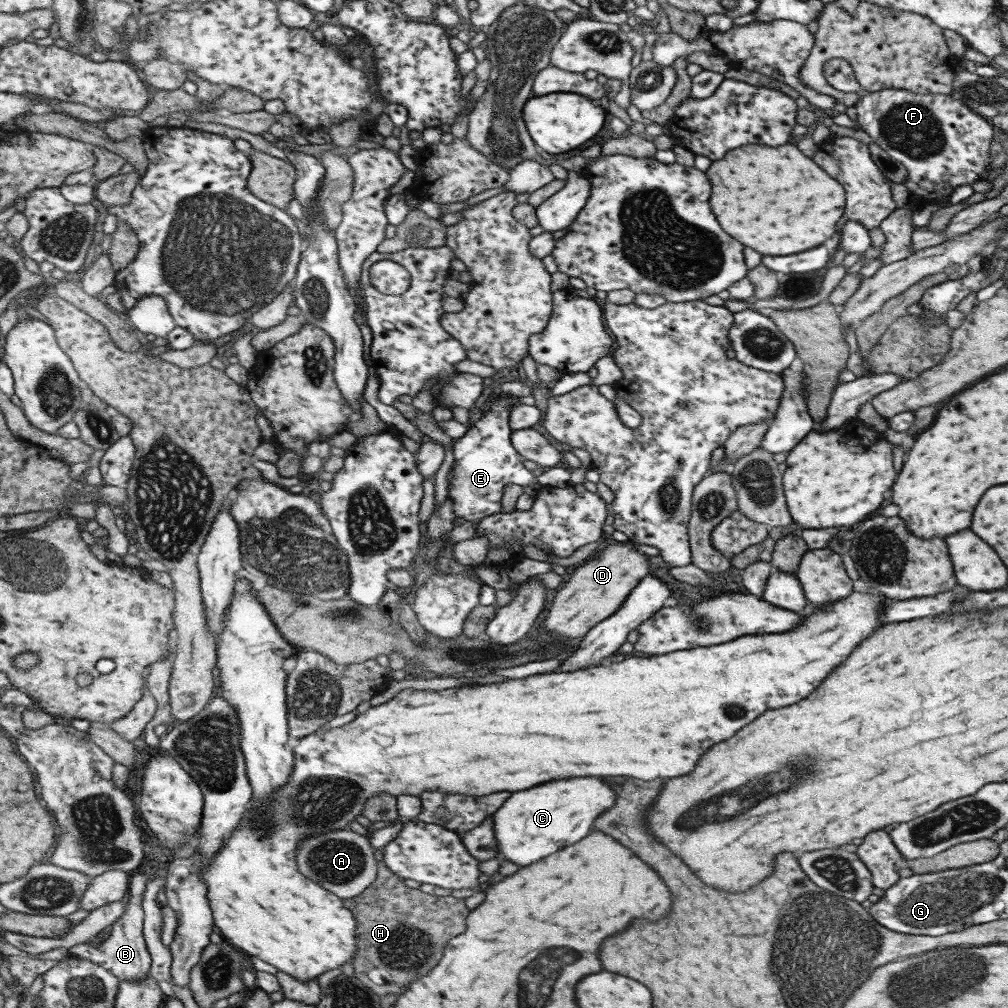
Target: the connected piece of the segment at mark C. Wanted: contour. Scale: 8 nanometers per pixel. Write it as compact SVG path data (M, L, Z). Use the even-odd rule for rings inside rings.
M567 778L513 792L492 814L499 860L529 866L589 834L595 816L613 806L615 794L599 778Z

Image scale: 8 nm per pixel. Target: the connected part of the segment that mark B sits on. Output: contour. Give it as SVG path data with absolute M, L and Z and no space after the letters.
M140 867L139 871L129 875L129 878L131 880L130 889L124 898L123 915L113 925L109 937L96 947L91 947L87 943L78 944L71 947L69 953L80 958L93 960L97 965L111 971L113 975L119 978L119 981L141 981L141 979L145 979L145 975L150 968L150 954L142 937L143 911L141 911L141 900L143 900L147 879Z

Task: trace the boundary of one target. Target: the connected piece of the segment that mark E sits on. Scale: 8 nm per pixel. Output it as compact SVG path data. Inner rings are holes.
M511 397L496 398L489 411L467 427L461 438L453 441L453 465L447 473L447 500L453 502L453 514L463 520L478 521L480 518L502 512L501 496L506 484L529 486L537 484L531 471L525 469L522 458L510 443L512 431L507 424Z

